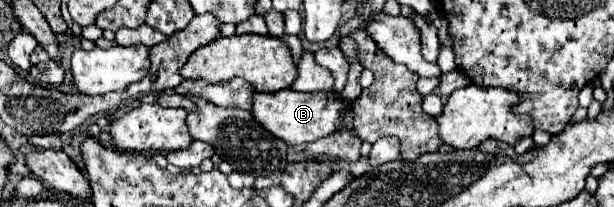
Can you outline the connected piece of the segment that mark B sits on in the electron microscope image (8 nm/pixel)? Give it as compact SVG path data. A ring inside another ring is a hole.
M290 88L278 90L278 92L254 92L252 96L252 116L254 120L268 130L272 136L284 140L286 144L298 146L306 142L320 140L340 126L340 110L348 106L344 98L338 98L334 92L332 94L304 94L304 92L294 92Z

